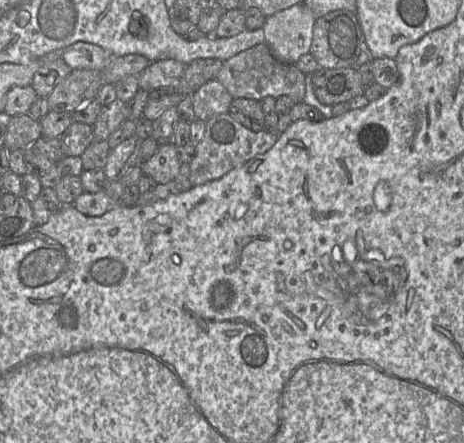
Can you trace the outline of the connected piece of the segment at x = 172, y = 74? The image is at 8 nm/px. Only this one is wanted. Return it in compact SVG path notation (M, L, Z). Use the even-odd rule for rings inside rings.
M164 59L154 61L138 75L139 88L152 91L159 88L173 88L183 76L186 64L174 60Z

